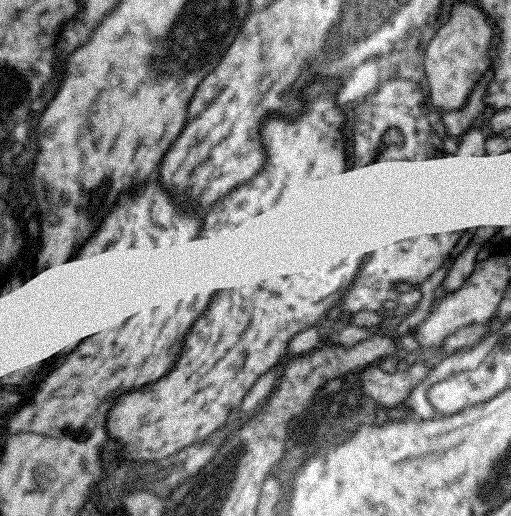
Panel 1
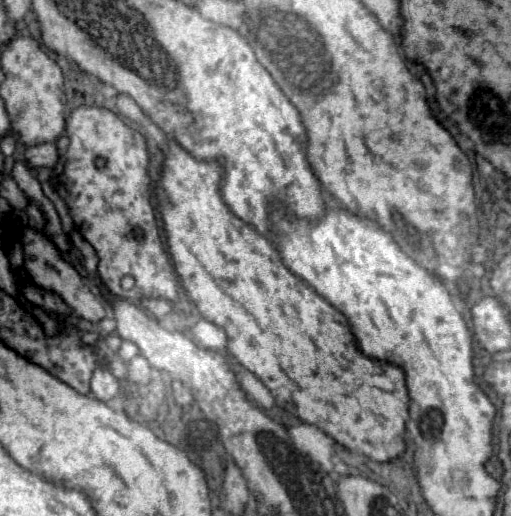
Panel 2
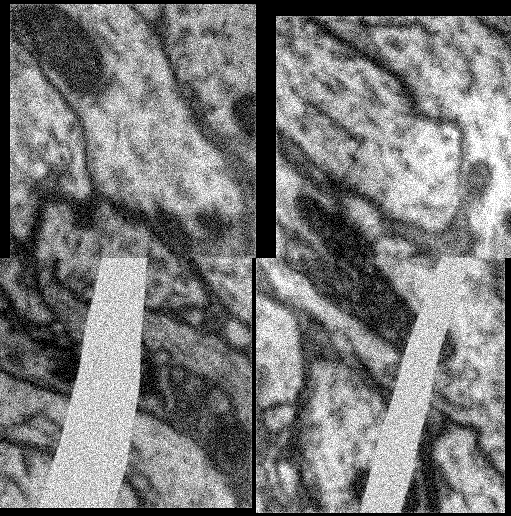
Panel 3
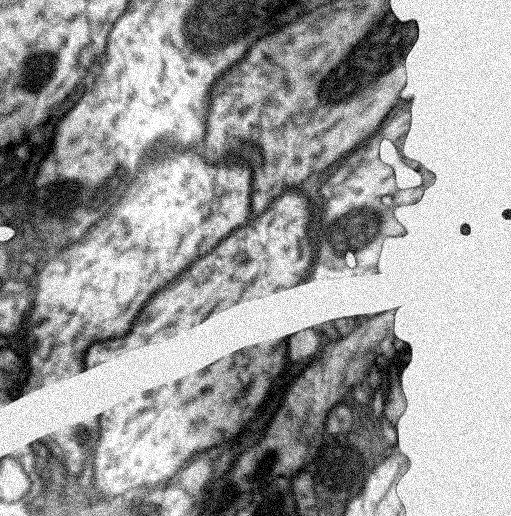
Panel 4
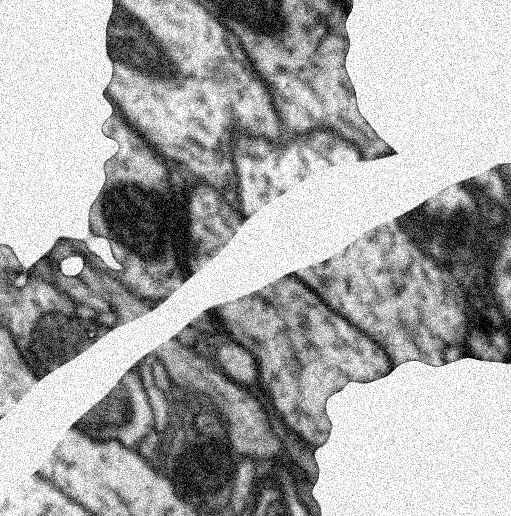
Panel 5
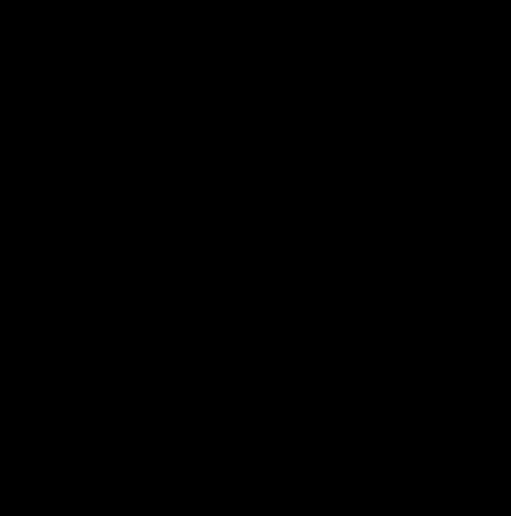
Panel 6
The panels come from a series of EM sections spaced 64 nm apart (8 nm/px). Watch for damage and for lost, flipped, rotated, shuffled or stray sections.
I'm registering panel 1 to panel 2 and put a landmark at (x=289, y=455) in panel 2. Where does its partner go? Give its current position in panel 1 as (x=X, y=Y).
(x=221, y=467)

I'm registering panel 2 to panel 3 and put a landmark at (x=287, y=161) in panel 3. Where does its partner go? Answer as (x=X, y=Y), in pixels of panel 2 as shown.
(x=247, y=394)

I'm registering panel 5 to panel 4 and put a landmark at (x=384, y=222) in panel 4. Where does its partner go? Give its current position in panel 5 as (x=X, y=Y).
(x=102, y=211)

